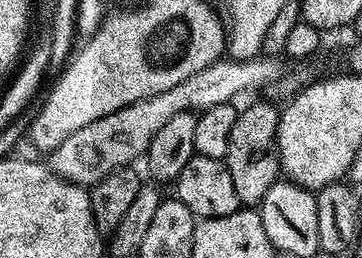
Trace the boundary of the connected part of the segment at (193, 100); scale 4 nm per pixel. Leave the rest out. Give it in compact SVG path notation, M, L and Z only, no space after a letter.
M261 53L255 59L225 57L214 65L206 65L206 69L198 69L198 73L194 73L194 77L186 77L186 81L173 85L171 89L166 89L163 93L154 93L154 97L134 101L128 107L118 109L98 121L90 121L90 125L82 125L82 129L78 129L78 133L70 133L70 137L66 137L62 141L62 145L58 145L58 149L50 152L51 169L54 173L58 173L61 179L69 179L71 183L94 185L98 181L102 181L102 177L106 177L111 171L135 164L137 162L135 159L139 155L141 158L147 152L150 141L154 141L154 133L158 133L158 129L162 129L162 125L166 125L166 121L170 121L170 117L178 117L178 113L186 111L199 113L214 105L231 103L239 100L239 95L244 95L247 91L256 91L259 87L271 88L286 74L283 62L285 63L285 60L281 56Z

